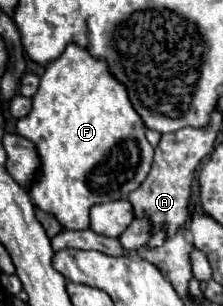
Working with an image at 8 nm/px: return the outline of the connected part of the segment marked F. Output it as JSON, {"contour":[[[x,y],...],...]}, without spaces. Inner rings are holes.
{"contour":[[[67,44],[63,54],[53,60],[45,74],[37,94],[33,96],[33,110],[17,120],[17,134],[29,138],[41,156],[41,170],[33,182],[31,200],[53,214],[67,230],[89,228],[89,208],[103,202],[123,200],[129,192],[141,186],[153,164],[153,146],[145,138],[145,124],[135,112],[127,88],[109,72],[109,66],[101,58],[93,58],[85,48]]]}

